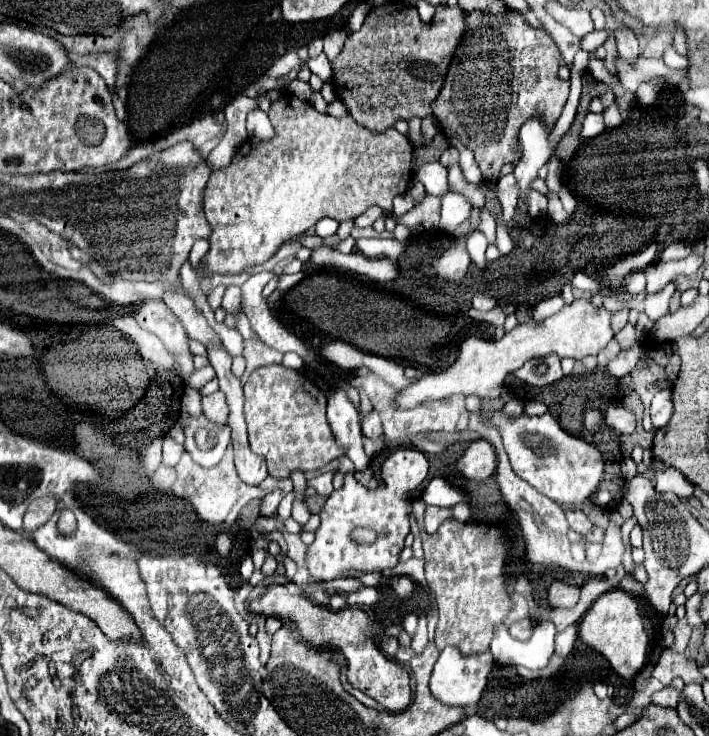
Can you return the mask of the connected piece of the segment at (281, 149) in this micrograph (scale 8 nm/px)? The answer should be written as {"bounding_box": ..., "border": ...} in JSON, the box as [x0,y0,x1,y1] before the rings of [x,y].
{"bounding_box":[200,95,412,277],"border":[[[284,95],[272,103],[268,115],[276,129],[276,137],[270,141],[246,139],[246,143],[236,151],[234,161],[224,169],[214,171],[208,179],[204,215],[212,227],[212,235],[210,251],[200,261],[200,269],[210,277],[238,275],[250,267],[266,263],[286,241],[304,235],[324,217],[346,221],[362,215],[372,205],[390,211],[392,199],[408,189],[412,147],[396,129],[372,133],[352,117],[336,119],[318,113],[310,103],[292,95]]]}

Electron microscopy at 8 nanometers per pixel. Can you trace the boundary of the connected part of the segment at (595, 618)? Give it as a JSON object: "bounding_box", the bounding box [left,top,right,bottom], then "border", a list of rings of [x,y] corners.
{"bounding_box":[578,589,648,683],"border":[[[612,589],[604,595],[600,595],[592,603],[592,607],[586,611],[582,621],[578,623],[578,637],[608,659],[612,669],[624,683],[632,683],[636,679],[638,671],[646,665],[648,635],[644,631],[640,615],[638,615],[638,605],[636,605],[634,597],[622,589]]]}

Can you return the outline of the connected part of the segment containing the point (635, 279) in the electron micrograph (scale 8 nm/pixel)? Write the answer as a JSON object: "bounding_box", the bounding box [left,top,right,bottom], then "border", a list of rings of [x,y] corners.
{"bounding_box":[624,271,646,293],"border":[[[636,271],[636,273],[632,273],[632,275],[626,277],[624,289],[636,289],[636,293],[640,293],[640,291],[644,291],[644,285],[646,285],[644,273],[642,271]]]}

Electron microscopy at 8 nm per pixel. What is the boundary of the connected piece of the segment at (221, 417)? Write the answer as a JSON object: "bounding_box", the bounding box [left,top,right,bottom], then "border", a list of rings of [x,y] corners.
{"bounding_box":[202,391,228,425],"border":[[[216,391],[208,397],[202,397],[202,407],[204,407],[204,415],[208,421],[212,421],[216,425],[226,425],[228,405],[226,405],[222,391]]]}

